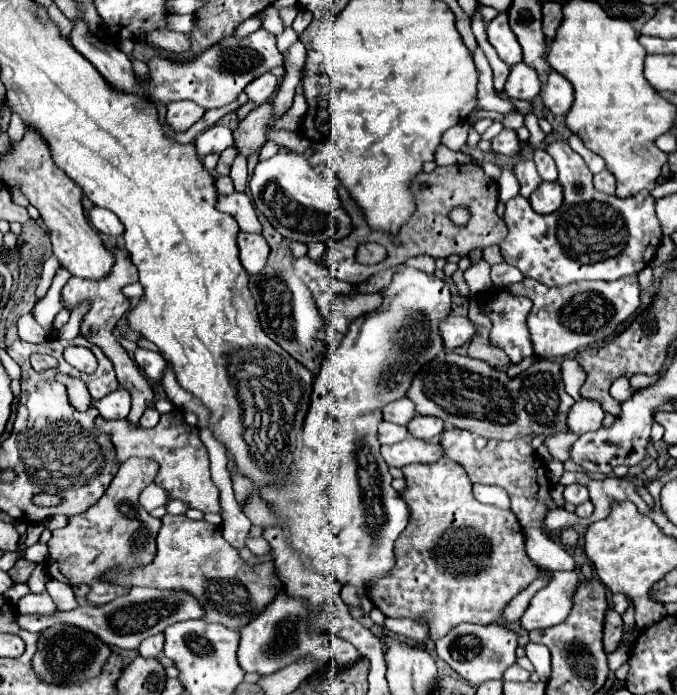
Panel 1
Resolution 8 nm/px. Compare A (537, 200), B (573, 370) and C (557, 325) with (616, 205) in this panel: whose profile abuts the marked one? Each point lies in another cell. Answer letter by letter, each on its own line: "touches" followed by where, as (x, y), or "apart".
A: touches (555, 209)
B: apart
C: touches (577, 281)

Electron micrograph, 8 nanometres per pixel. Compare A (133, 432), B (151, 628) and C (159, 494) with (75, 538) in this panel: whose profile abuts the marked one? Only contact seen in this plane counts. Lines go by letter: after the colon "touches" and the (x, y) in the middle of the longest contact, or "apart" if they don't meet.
A: touches (147, 458)
B: touches (109, 601)
C: touches (140, 502)

